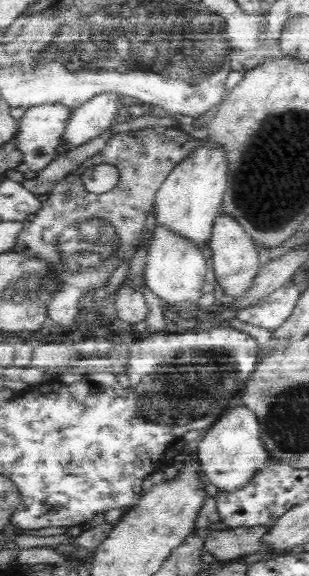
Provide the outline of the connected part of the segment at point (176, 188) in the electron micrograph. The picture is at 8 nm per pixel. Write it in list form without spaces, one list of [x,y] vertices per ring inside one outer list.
[[[196,148],[187,159],[176,164],[171,174],[167,174],[167,180],[161,184],[154,200],[157,223],[167,224],[175,235],[190,239],[201,249],[203,244],[209,244],[212,228],[221,211],[228,168],[227,152],[217,148]]]

